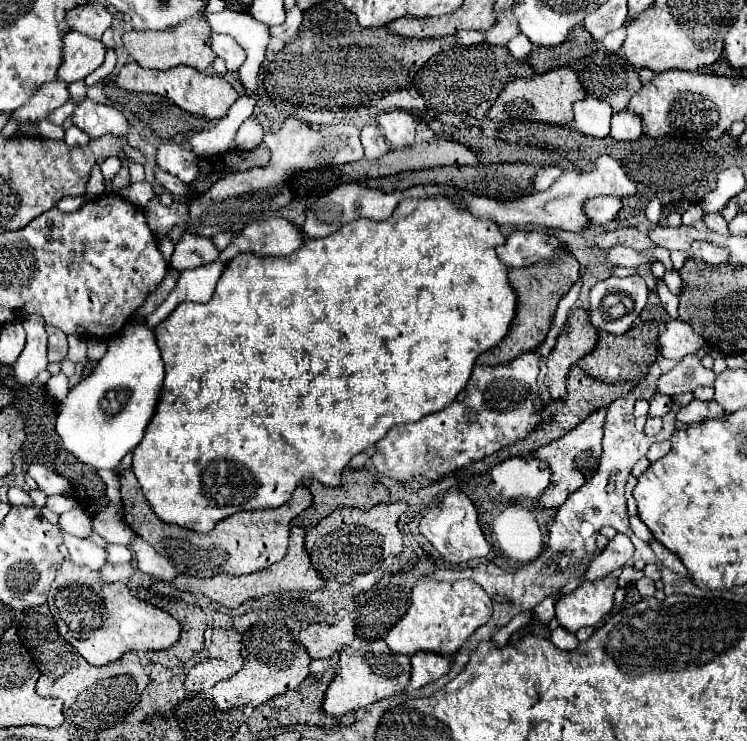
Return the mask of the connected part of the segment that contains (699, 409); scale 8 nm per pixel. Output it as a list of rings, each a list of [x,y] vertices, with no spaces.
[[[693,400],[679,410],[677,420],[685,422],[685,424],[693,424],[693,422],[705,422],[709,418],[723,418],[723,416],[725,416],[725,410],[721,406],[715,406],[715,410],[713,410],[709,402]]]

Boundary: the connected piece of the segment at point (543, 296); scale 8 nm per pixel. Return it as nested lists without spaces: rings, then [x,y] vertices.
[[[567,254],[567,258],[563,258],[563,262],[559,262],[559,266],[547,266],[547,262],[539,262],[535,266],[527,266],[527,268],[511,268],[509,282],[519,296],[515,322],[511,324],[511,330],[503,338],[503,342],[497,348],[481,354],[477,358],[477,364],[499,366],[499,364],[507,364],[507,362],[515,360],[517,356],[521,356],[525,352],[535,350],[547,338],[547,332],[549,332],[549,326],[555,316],[559,300],[569,292],[569,288],[577,280],[579,280],[579,262],[575,260],[573,254]]]

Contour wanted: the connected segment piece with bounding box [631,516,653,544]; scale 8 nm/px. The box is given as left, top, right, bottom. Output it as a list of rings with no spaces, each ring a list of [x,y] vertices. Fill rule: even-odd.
[[[633,516],[631,518],[631,530],[633,530],[633,534],[637,536],[637,538],[641,538],[643,542],[651,542],[653,540],[653,536],[651,536],[651,532],[649,532],[649,528],[641,522],[641,518],[639,516]]]

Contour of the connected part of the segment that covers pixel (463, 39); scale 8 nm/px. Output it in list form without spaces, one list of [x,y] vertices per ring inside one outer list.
[[[462,30],[456,33],[461,45],[472,46],[485,42],[485,34],[479,30]]]

